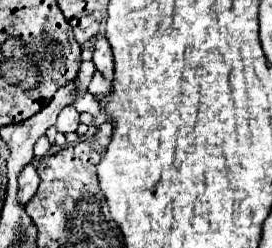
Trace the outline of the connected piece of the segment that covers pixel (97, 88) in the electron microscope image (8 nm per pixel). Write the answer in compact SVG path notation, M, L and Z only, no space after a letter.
M99 71L93 75L93 81L89 85L89 93L91 95L99 95L99 97L107 97L107 93L111 91L111 81L105 79Z

